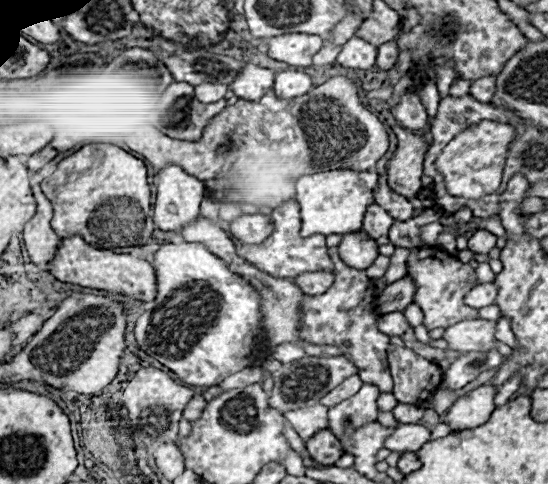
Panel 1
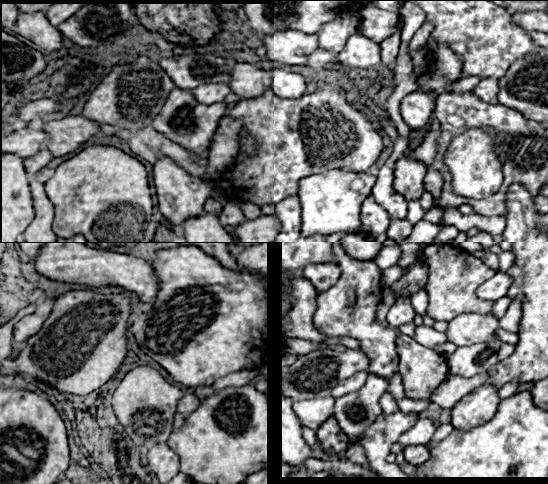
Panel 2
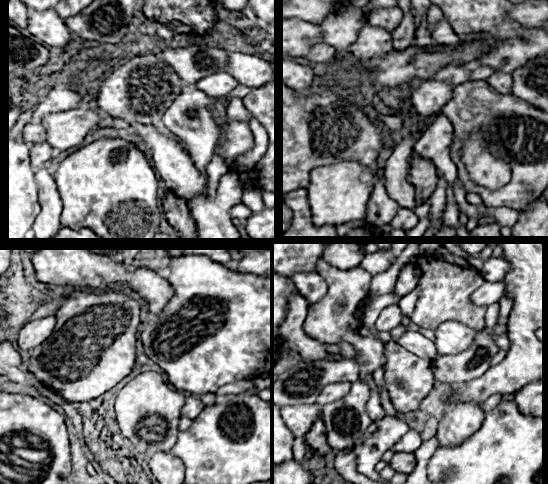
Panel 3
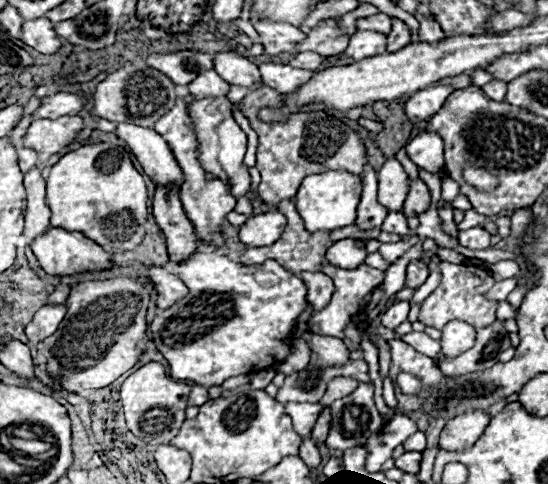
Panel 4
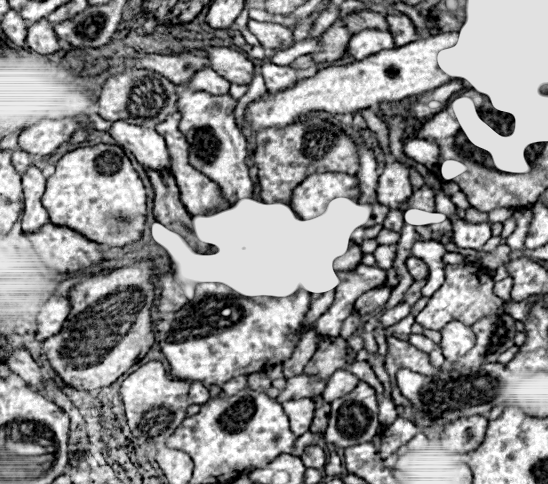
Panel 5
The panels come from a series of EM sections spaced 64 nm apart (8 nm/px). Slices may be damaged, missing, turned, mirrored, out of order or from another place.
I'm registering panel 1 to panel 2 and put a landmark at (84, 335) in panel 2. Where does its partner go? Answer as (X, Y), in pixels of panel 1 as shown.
(91, 335)

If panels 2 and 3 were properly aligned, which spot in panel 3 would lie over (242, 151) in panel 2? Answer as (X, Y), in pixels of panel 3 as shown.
(249, 144)

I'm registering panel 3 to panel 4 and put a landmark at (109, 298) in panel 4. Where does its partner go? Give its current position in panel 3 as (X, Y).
(105, 306)

